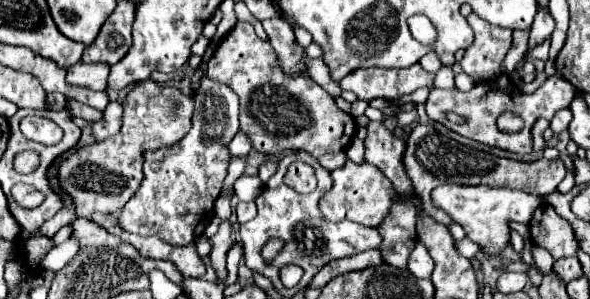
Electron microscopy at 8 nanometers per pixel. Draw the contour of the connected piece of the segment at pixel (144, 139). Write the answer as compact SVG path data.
M154 80L136 84L124 100L122 128L116 136L86 146L60 162L62 188L74 198L76 214L88 218L94 212L118 212L136 194L142 182L142 162L148 148L162 148L180 142L192 120L194 100L176 88L162 88Z

